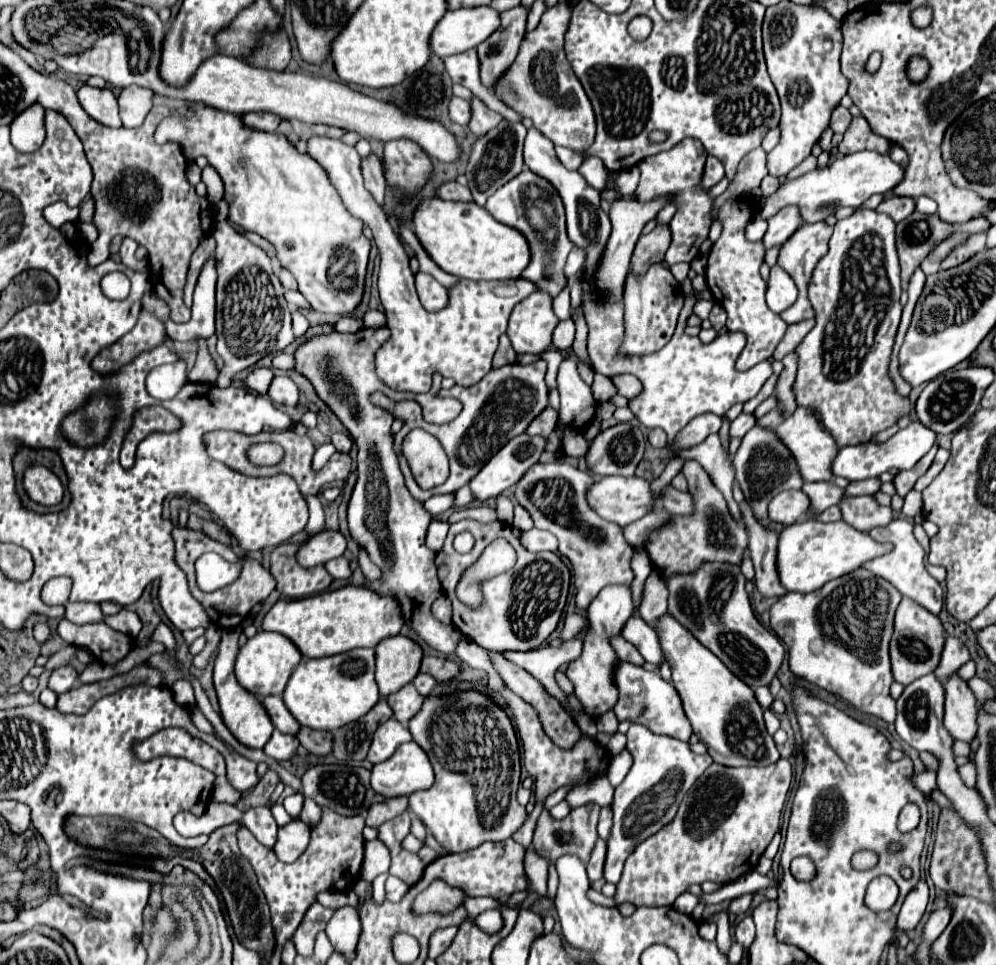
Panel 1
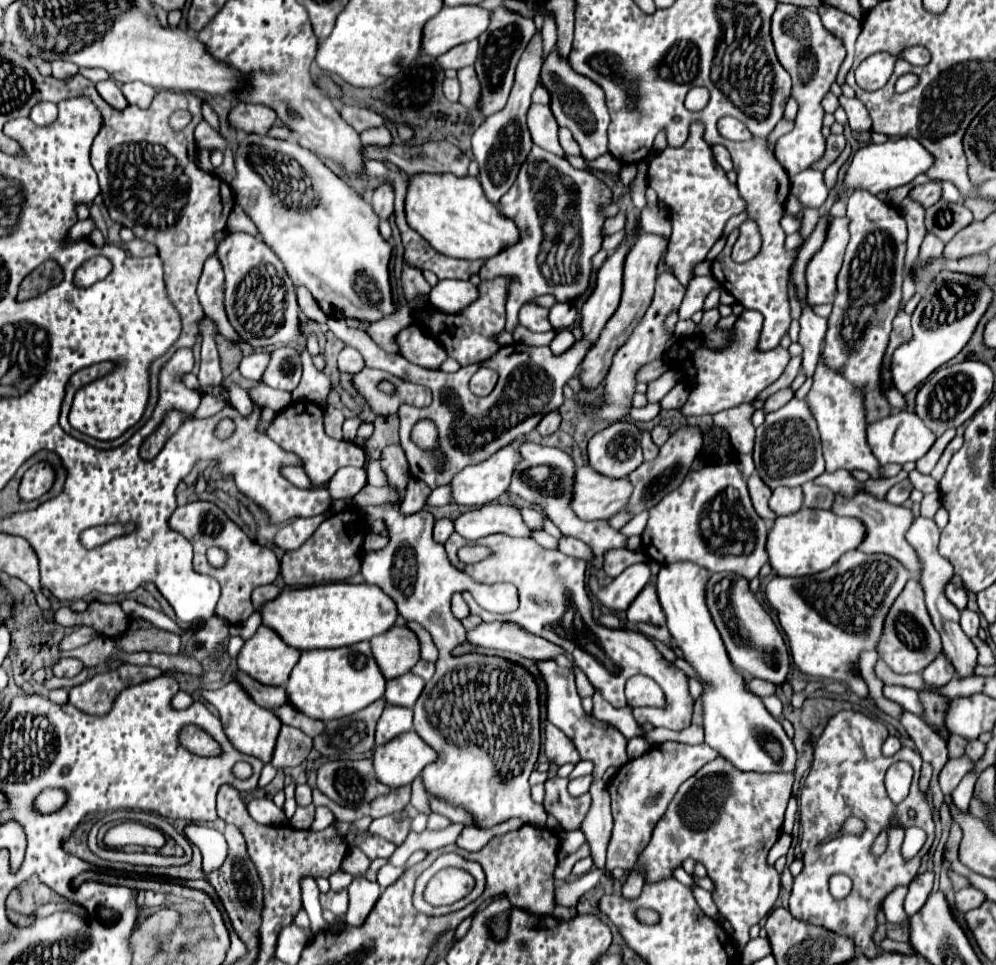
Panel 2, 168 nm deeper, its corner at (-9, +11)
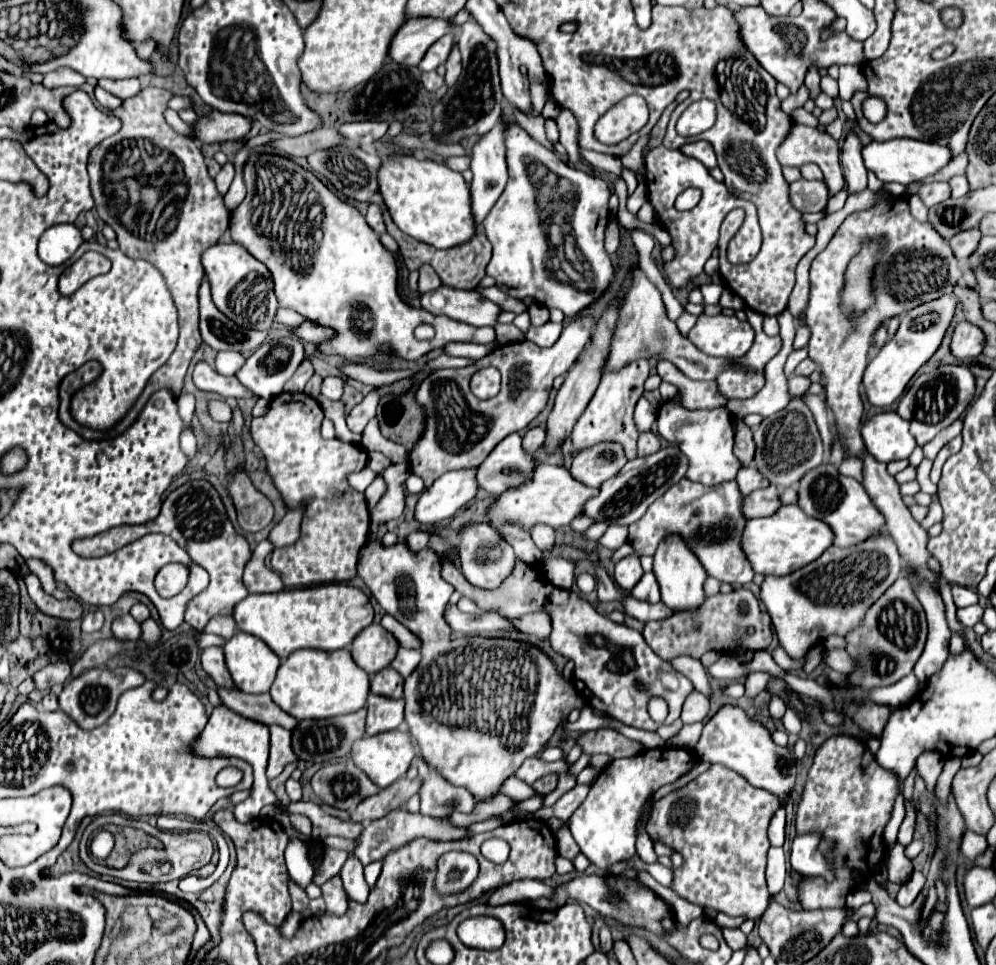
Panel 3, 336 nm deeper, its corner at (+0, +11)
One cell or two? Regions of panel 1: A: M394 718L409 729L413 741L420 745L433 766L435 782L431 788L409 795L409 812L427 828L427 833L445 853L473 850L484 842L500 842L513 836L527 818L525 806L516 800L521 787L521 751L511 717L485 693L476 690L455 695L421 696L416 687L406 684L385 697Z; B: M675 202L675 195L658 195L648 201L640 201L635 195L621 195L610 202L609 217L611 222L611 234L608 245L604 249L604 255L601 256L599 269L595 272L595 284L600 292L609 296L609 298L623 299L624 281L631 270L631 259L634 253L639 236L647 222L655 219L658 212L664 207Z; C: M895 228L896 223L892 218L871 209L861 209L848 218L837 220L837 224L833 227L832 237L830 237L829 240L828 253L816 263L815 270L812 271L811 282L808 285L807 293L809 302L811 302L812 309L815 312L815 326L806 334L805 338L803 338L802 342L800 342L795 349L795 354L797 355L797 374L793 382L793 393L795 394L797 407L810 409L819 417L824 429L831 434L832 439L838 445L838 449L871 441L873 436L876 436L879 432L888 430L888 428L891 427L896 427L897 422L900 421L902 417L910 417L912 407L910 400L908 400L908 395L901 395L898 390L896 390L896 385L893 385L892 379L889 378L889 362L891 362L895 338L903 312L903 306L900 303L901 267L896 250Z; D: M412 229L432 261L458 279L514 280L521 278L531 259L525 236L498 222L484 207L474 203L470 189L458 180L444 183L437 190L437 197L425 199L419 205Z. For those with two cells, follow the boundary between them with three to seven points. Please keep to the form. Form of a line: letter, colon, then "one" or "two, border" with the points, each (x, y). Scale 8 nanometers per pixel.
A: two, border (425, 697), (419, 711), (408, 722), (407, 727)
B: one
C: one
D: two, border (437, 197), (450, 201), (473, 201)

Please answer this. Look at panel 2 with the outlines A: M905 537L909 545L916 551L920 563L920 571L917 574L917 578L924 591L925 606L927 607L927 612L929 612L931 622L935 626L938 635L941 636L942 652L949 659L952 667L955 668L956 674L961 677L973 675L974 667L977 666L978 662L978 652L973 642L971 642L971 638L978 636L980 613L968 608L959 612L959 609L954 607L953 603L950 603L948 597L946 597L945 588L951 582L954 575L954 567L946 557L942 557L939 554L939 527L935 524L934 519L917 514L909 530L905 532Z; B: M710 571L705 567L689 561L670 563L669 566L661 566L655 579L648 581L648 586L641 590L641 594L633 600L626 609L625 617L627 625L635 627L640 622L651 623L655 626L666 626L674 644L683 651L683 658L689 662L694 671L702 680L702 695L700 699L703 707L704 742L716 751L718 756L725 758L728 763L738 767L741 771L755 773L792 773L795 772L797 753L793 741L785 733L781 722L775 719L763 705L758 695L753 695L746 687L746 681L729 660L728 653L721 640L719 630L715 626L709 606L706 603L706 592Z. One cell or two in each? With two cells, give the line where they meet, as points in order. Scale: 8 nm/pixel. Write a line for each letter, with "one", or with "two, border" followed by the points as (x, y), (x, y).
A: two, border (960, 612), (960, 627), (970, 638)
B: two, border (655, 579), (657, 600), (660, 603), (666, 623)

